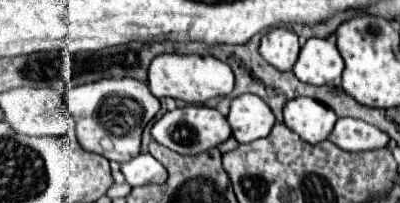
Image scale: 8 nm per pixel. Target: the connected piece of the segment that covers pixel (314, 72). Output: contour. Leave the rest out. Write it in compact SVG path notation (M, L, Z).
M313 37L307 39L307 43L301 47L293 73L303 83L327 85L341 77L343 59L333 41Z

